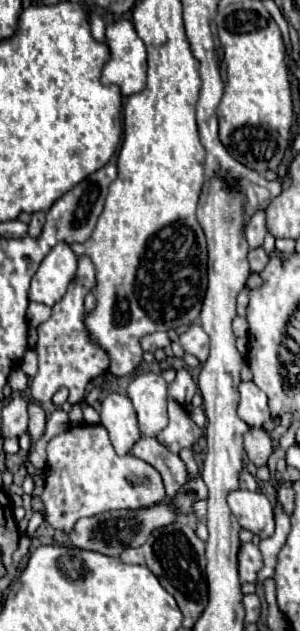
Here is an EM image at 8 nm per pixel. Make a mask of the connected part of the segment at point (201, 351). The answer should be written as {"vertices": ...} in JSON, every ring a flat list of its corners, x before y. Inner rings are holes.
{"vertices":[[191,325,187,333,181,335,181,345,187,355,197,357,201,363,207,361,209,355,209,337,199,325]]}

